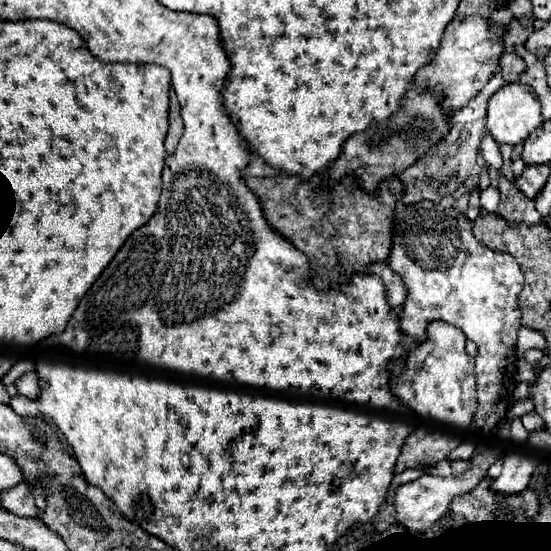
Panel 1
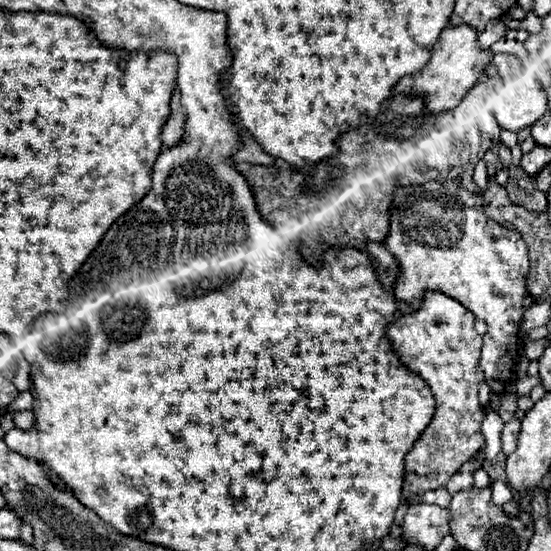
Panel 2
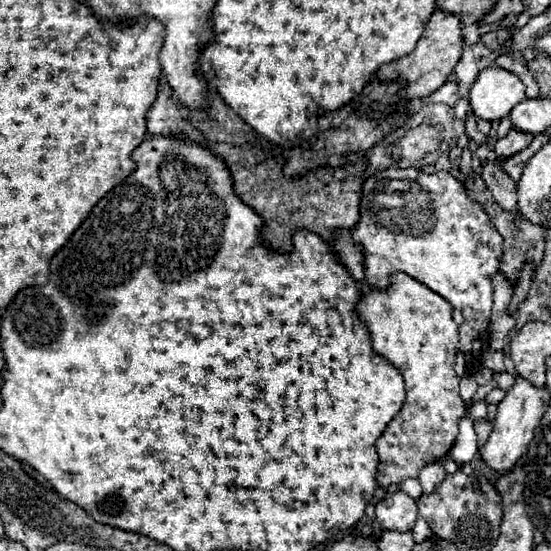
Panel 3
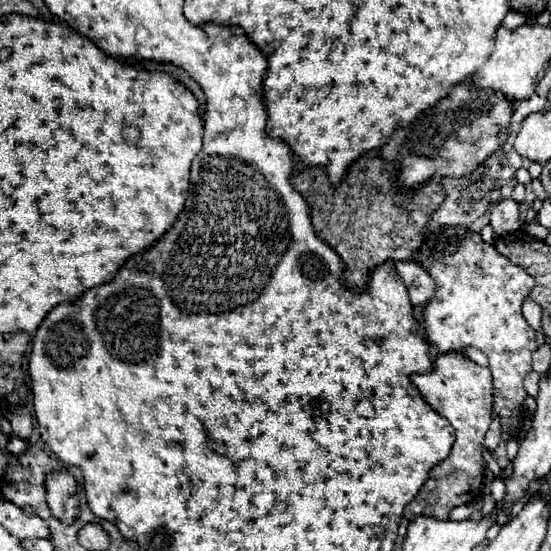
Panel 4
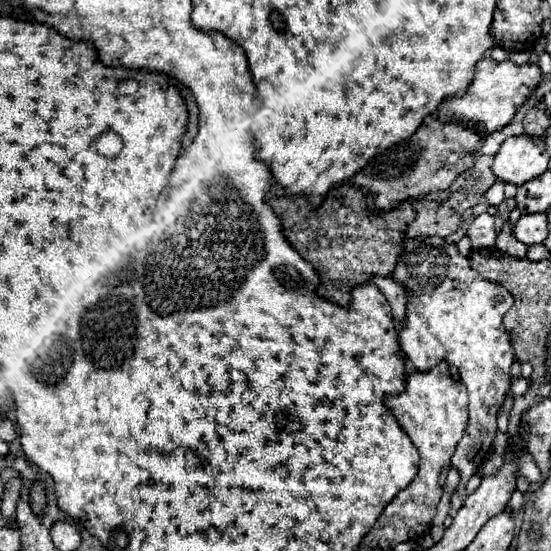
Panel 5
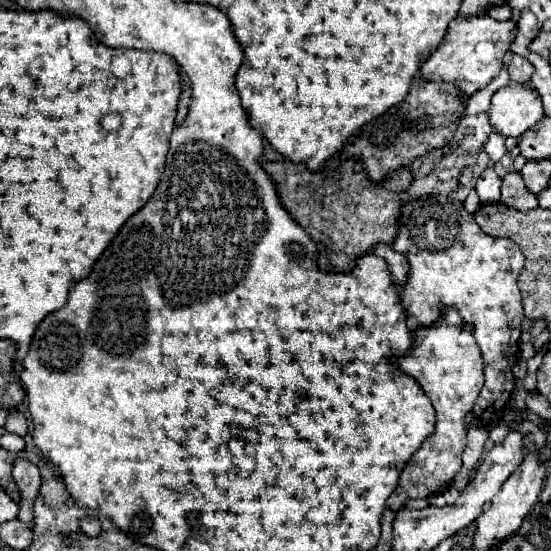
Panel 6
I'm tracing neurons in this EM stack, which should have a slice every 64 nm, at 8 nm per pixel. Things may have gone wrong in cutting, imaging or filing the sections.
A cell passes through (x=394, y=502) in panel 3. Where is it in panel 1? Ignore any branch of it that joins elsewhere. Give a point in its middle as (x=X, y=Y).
(x=421, y=503)

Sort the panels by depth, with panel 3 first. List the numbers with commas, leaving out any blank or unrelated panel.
3, 2, 1, 6, 5, 4

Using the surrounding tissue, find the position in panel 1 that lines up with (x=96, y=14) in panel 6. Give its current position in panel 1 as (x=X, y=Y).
(x=86, y=26)

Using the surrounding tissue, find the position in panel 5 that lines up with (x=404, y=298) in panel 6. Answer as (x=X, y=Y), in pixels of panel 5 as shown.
(x=396, y=333)

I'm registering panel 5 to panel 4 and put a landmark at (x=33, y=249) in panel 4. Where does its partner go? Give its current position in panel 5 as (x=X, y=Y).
(x=8, y=267)

